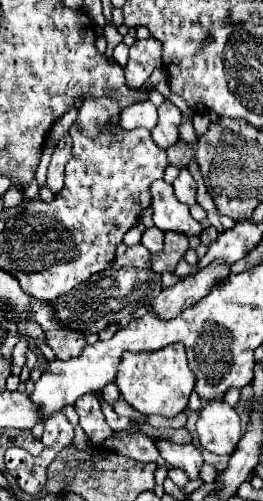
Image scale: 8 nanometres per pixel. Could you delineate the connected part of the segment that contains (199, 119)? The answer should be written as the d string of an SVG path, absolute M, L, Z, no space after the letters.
M195 114L193 116L193 127L197 136L202 135L207 131L209 124L211 123L209 114Z

